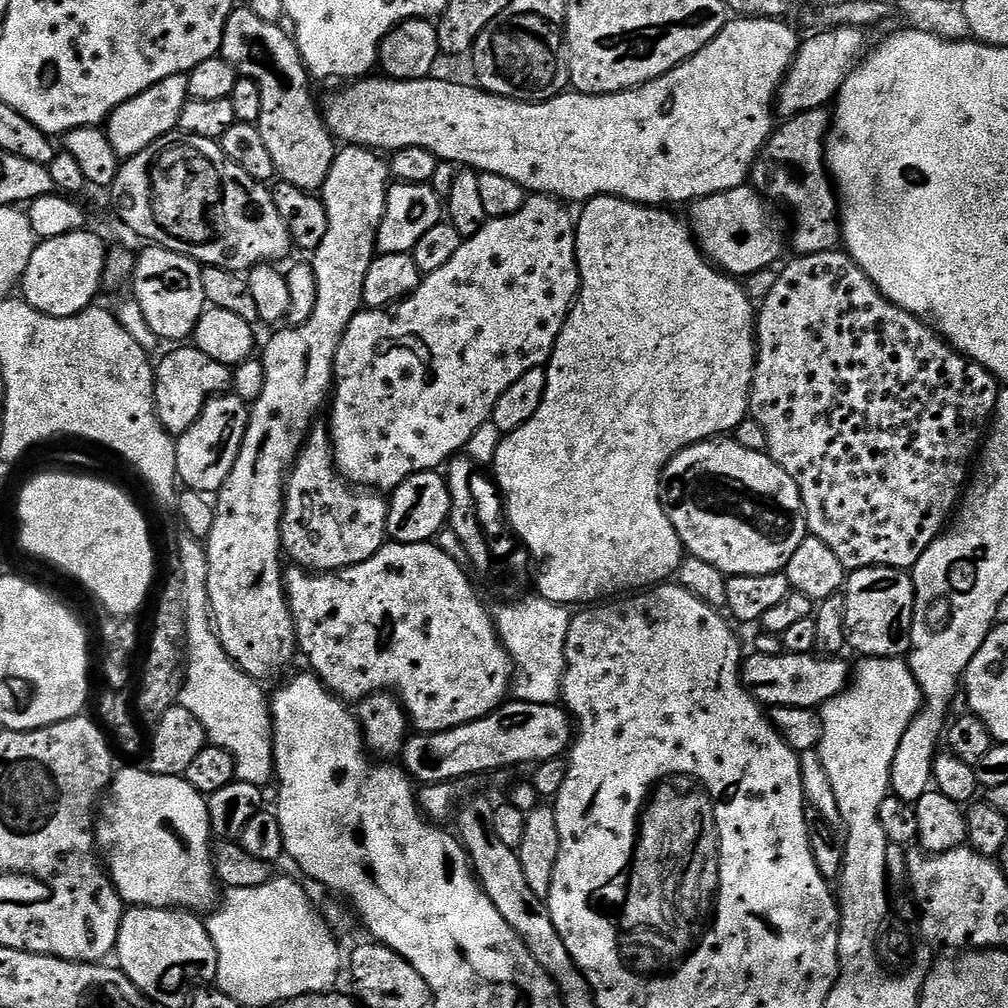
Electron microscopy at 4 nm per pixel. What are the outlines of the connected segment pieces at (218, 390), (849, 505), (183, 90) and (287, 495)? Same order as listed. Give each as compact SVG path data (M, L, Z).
M176 346L164 361L155 365L156 417L160 425L174 438L179 438L202 414L206 402L229 391L233 369L222 362L214 362L210 354L202 354L194 346Z
M815 252L809 256L797 255L792 259L796 260L790 261L788 265L785 263L779 269L777 282L771 288L770 294L766 294L758 304L756 369L748 399L751 419L756 420L762 430L766 430L767 453L772 461L782 466L782 470L786 470L790 478L794 478L802 494L809 533L826 542L826 546L830 546L830 550L838 554L838 562L842 562L845 570L879 567L911 570L915 568L918 558L922 558L924 551L936 541L942 529L949 523L965 491L964 479L970 476L968 463L971 460L973 463L981 447L986 425L996 410L996 399L1001 385L981 364L960 355L933 328L902 310L897 304L891 304L847 252Z
M171 76L130 98L122 106L118 106L106 121L106 131L110 138L110 146L114 146L116 155L127 158L146 150L150 142L158 142L158 138L177 131L184 103L188 101L188 77Z
M313 427L308 433L296 462L292 465L284 485L284 513L280 519L280 543L283 551L298 568L317 574L339 572L355 564L366 562L380 548L388 536L388 500L383 495L360 486L353 486L340 475L332 456L332 437L327 427Z

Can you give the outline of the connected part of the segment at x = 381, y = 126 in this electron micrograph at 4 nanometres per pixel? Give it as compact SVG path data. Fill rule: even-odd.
M732 18L726 27L717 34L698 54L694 54L689 60L684 60L674 70L654 78L637 88L627 88L624 92L615 92L605 96L591 96L585 92L565 90L559 96L549 100L508 100L504 96L494 96L491 92L484 91L479 86L471 88L468 84L455 84L452 80L394 80L391 78L365 78L352 83L341 92L336 92L328 101L323 101L322 115L329 132L337 141L357 148L370 148L379 150L384 154L397 152L400 148L421 148L430 150L436 155L437 161L455 162L468 170L477 173L489 172L502 175L504 178L513 179L514 182L528 194L542 196L554 196L561 202L568 200L580 200L587 202L595 196L619 196L621 200L633 200L635 204L651 204L653 206L676 206L672 204L687 205L693 200L701 200L703 196L718 194L726 190L734 190L741 187L749 179L752 164L760 155L761 150L772 137L774 124L774 101L776 92L784 83L788 71L797 52L800 51L801 37L796 37L796 32L790 25L784 24L780 18Z

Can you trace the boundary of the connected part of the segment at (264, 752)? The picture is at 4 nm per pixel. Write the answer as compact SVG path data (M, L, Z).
M189 563L184 570L184 635L186 637L186 660L184 685L180 687L179 707L190 710L202 722L204 732L215 747L226 750L234 758L236 779L250 782L260 789L267 789L274 780L274 742L272 741L272 709L269 697L264 697L265 685L247 676L240 667L229 660L222 642L216 637L216 625L212 623L212 609L208 606L208 579L210 570Z

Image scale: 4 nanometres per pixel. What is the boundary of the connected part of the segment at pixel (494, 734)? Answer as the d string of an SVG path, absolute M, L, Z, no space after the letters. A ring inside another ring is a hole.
M512 698L474 722L441 732L409 735L399 759L417 785L450 784L483 772L516 768L519 764L535 766L547 760L559 760L571 749L573 739L574 721L567 708L559 703L539 704Z

